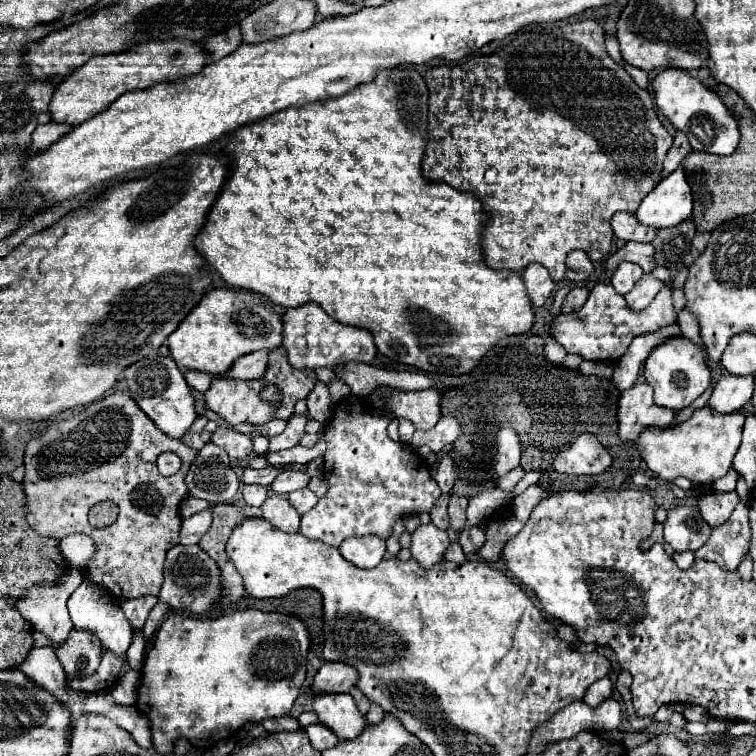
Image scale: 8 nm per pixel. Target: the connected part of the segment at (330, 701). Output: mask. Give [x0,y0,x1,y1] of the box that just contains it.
[312,694,366,740]

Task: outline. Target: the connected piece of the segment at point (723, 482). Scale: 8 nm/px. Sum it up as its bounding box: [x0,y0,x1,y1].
[713,468,738,492]

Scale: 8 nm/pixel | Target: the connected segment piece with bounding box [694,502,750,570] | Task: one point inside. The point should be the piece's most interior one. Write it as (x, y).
(728, 544)

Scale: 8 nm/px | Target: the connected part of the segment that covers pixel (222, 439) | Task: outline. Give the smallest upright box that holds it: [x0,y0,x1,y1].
[214,426,252,458]

